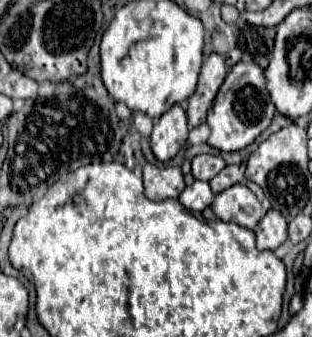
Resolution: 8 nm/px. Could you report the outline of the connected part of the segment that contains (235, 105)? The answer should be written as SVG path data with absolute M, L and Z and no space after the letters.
M241 60L231 68L223 86L219 88L219 94L215 96L215 100L209 108L207 124L211 128L211 136L209 136L207 144L217 150L223 150L223 152L243 150L271 124L275 114L277 114L275 104L271 104L271 98L267 92L265 70L255 62Z

